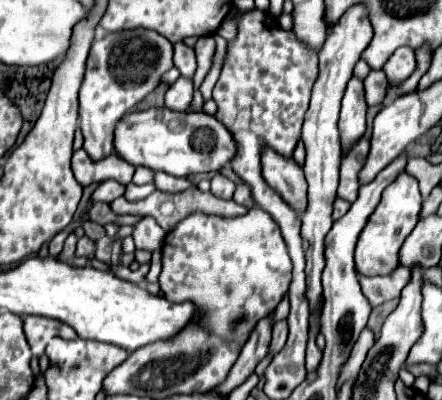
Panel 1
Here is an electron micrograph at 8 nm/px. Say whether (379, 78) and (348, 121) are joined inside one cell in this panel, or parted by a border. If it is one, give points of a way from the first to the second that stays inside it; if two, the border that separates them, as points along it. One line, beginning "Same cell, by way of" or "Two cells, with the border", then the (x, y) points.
Two cells, with the border (363, 79), (365, 98), (368, 107)

